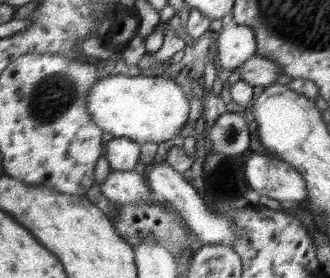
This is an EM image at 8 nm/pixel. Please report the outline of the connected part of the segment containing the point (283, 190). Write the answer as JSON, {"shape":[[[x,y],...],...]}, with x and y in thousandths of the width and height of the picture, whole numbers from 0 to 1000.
{"shape":[[[761,547],[739,590],[758,669],[794,705],[830,719],[879,719],[900,734],[930,712],[924,644],[879,590],[836,565]]]}

